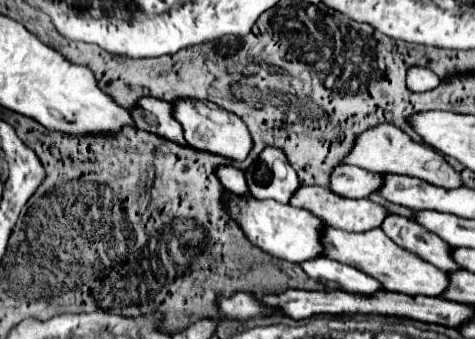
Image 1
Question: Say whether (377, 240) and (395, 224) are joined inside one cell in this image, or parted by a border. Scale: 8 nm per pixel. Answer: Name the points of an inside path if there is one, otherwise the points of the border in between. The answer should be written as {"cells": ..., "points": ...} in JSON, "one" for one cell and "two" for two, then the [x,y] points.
{"cells":"two","points":[[382,228],[385,235],[390,237],[397,245],[400,245],[403,249],[408,249],[411,253],[415,253],[415,255],[433,264]]}

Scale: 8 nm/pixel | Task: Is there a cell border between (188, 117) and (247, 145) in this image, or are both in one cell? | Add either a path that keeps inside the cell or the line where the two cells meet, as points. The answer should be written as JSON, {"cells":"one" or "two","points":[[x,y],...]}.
{"cells":"one","points":[[213,127]]}

